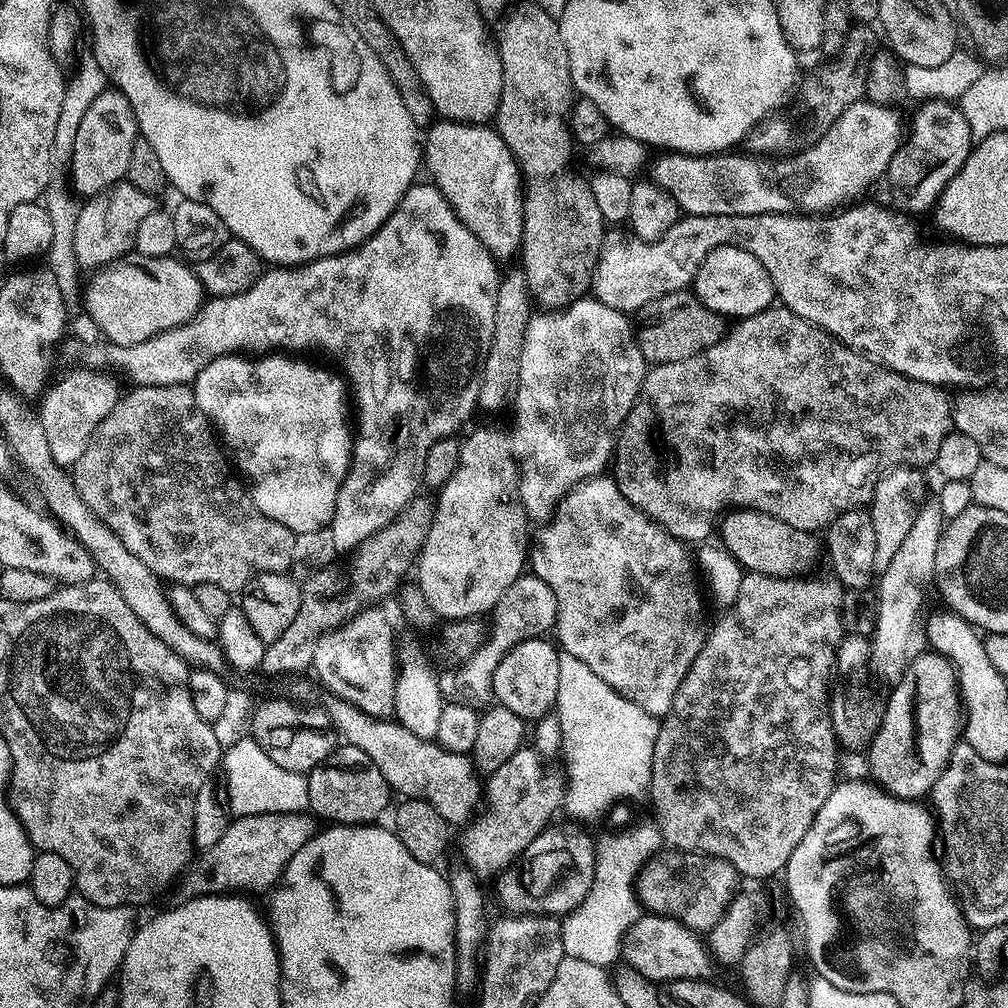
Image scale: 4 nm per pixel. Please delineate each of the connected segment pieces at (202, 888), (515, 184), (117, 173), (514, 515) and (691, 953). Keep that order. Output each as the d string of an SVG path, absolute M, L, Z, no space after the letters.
M301 812L260 813L235 817L217 842L201 851L181 881L183 899L223 894L267 893L280 881L290 858L318 830L317 819Z
M441 119L427 129L422 140L422 164L434 181L446 202L456 211L456 217L486 246L497 261L503 262L517 255L520 250L522 226L524 225L524 188L520 165L512 156L506 142L496 133L495 127L478 124L458 124Z
M108 86L93 96L96 97L85 106L84 113L76 124L70 161L73 184L71 187L84 198L97 196L112 184L119 184L127 177L130 150L134 150L134 142L138 139L136 115L130 102L120 91Z
M480 430L463 437L460 445L460 468L439 489L434 500L434 522L420 551L414 576L420 579L419 595L444 622L480 618L491 613L497 602L526 568L524 527L530 524L520 501L520 470L512 455L512 442L507 431Z
M655 914L641 915L628 928L622 943L622 960L627 967L638 970L638 974L653 982L703 980L714 968L705 941L697 933L689 931L678 920Z

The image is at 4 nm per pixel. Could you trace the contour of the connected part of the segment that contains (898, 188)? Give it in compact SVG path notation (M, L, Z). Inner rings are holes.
M927 99L917 108L920 109L912 116L912 133L903 137L886 173L888 188L892 191L891 203L904 214L931 213L974 147L970 126L955 103Z

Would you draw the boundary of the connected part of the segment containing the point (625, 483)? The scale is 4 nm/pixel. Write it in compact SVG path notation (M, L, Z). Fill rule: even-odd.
M773 306L764 308L758 314L745 316L737 319L736 324L727 329L714 346L702 350L685 360L670 362L669 364L658 364L649 367L644 373L644 381L640 390L656 392L668 388L668 392L676 392L678 402L692 402L694 406L690 412L686 412L684 418L684 438L676 438L676 449L672 442L664 436L664 418L654 418L650 422L650 436L652 446L656 454L664 460L656 468L656 480L652 480L648 474L636 472L634 464L630 464L630 446L624 450L615 450L614 453L614 479L616 485L622 490L622 494L636 508L641 508L648 516L651 516L661 528L668 531L671 536L681 542L696 540L704 542L713 535L718 521L728 510L755 510L762 514L770 514L786 526L794 526L794 530L811 532L813 534L827 529L828 525L836 519L837 515L853 506L864 506L872 499L872 491L878 486L878 482L894 468L923 469L923 464L931 465L938 454L938 448L942 445L945 435L953 431L952 405L953 401L948 400L947 391L941 390L937 385L909 380L908 377L898 374L894 369L886 367L863 352L857 352L855 348L848 348L842 341L831 336L824 328L817 324L811 324L808 320L795 316L789 308Z

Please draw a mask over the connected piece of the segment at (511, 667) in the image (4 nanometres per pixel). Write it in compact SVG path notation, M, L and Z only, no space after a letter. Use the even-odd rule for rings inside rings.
M543 637L523 640L507 652L494 672L492 693L495 701L513 710L525 722L535 722L549 715L556 704L559 649Z

